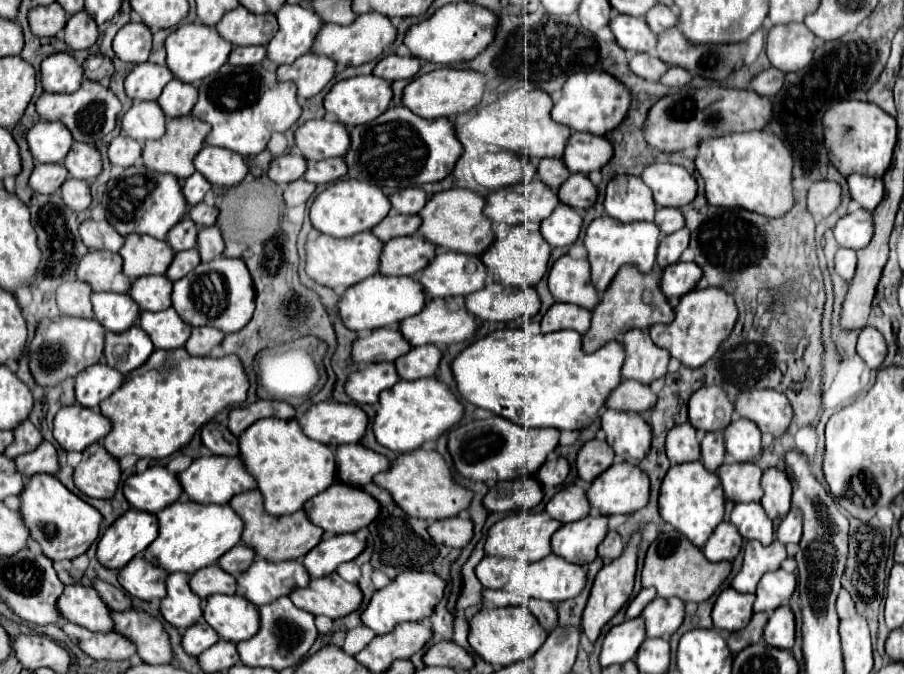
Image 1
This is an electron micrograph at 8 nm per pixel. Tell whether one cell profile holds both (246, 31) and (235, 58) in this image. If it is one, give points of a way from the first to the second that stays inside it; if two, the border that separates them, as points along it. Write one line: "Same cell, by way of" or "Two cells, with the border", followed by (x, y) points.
Two cells, with the border (233, 47), (266, 45)

